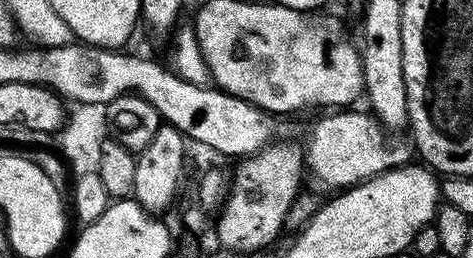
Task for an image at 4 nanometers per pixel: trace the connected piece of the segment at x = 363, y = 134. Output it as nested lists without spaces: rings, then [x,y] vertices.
[[[331,112],[311,130],[305,141],[305,166],[323,186],[350,188],[376,178],[386,170],[408,165],[413,158],[413,150],[406,141],[389,142],[388,135],[370,113],[347,114],[351,112]]]

